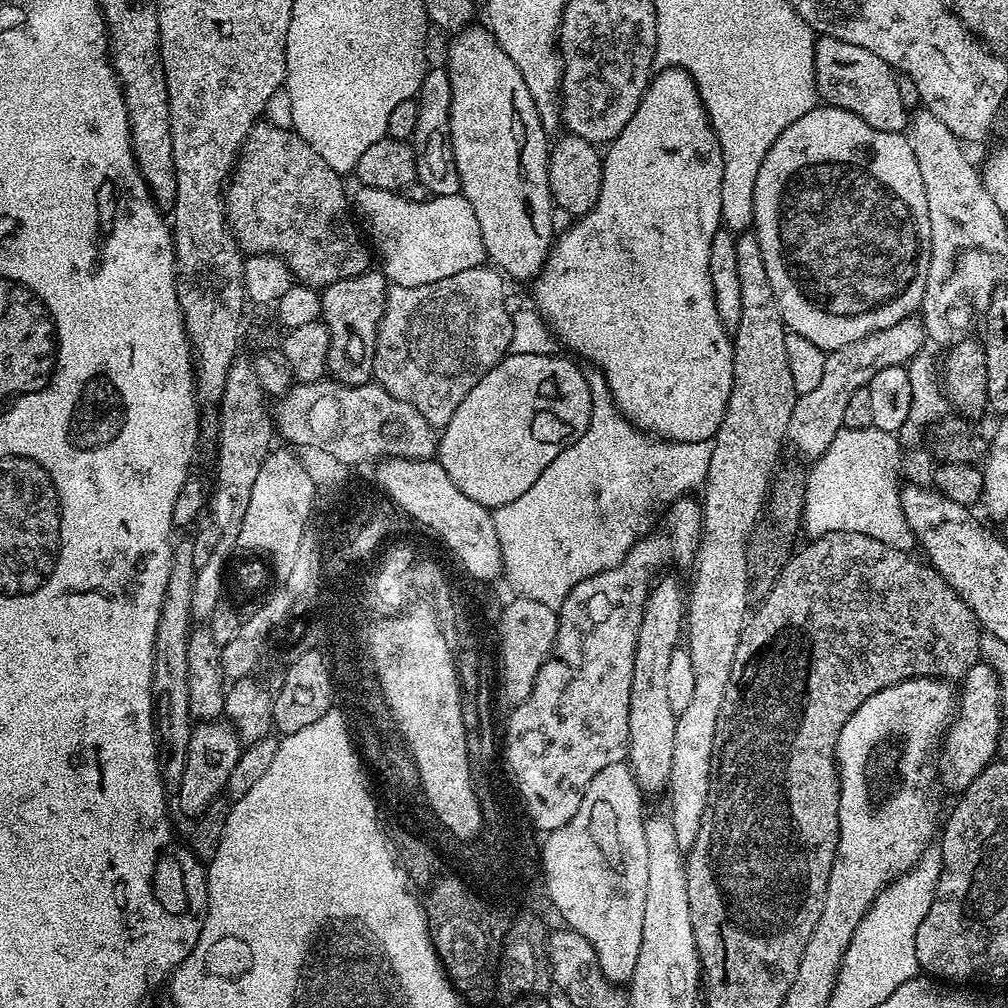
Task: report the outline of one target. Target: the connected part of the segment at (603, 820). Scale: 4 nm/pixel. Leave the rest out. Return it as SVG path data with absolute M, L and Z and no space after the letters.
M627 763L606 766L606 770L598 770L598 774L594 774L594 782L586 786L586 794L582 798L582 806L578 806L578 814L574 814L574 818L570 818L566 826L556 830L556 836L548 839L548 853L546 853L546 860L549 863L548 883L551 886L551 892L556 896L557 906L564 908L564 916L569 916L572 924L578 925L581 931L584 931L594 942L602 974L609 982L617 986L627 985L631 981L635 960L638 958L638 946L642 942L640 927L642 926L642 914L646 910L646 878L650 878L650 854L646 850L646 830L644 829L646 811L644 812L643 799L645 800L645 797L636 785L636 779L632 777L632 769Z

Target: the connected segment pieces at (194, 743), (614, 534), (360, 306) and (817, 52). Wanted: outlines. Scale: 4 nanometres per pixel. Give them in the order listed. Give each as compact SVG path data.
M220 720L200 722L193 727L190 746L186 754L186 766L178 785L180 808L188 816L203 817L212 804L227 789L230 770L238 766L242 741L227 723Z
M595 366L589 367L586 375L590 386L590 394L592 395L590 426L586 426L586 434L582 434L582 438L578 438L573 444L566 446L566 450L562 450L562 454L558 454L558 458L554 458L554 462L550 462L550 466L546 466L546 470L542 470L538 482L534 482L534 486L530 486L530 490L526 490L526 494L521 494L519 498L514 498L514 502L506 502L506 506L497 508L492 512L494 534L498 534L498 546L502 550L503 579L508 579L508 584L513 588L513 593L516 596L534 598L534 602L542 602L542 606L550 606L557 610L562 606L562 602L566 602L566 594L570 594L570 590L574 590L574 586L578 586L578 582L582 582L602 570L610 570L614 566L618 566L622 562L622 558L626 558L628 551L635 546L636 541L642 535L640 527L643 526L648 511L659 500L671 502L689 493L692 490L690 488L699 489L706 477L708 477L710 457L714 455L714 439L686 442L685 444L671 442L652 442L656 444L648 444L649 437L640 429L635 428L620 412L619 406L616 405L612 397L610 386L606 382L606 378L600 373L600 369Z
M369 270L361 276L342 278L320 292L320 319L330 334L327 375L336 383L362 386L373 379L374 350L389 287L383 271Z
M820 36L814 50L814 66L816 67L816 86L821 93L828 95L832 102L843 102L842 107L862 118L872 128L887 132L904 132L910 124L910 109L904 105L898 94L897 73L885 60L878 58L870 50L862 46L854 46L854 42L842 42L833 36Z

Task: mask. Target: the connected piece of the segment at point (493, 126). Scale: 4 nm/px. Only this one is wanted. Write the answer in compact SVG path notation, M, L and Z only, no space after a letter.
M473 22L449 39L452 41L448 44L446 67L452 87L450 142L460 175L460 192L470 202L474 218L478 218L478 230L482 230L487 259L505 277L513 276L516 280L531 282L540 273L540 267L548 256L548 249L554 243L554 201L548 181L550 134L538 118L536 103L534 98L530 98L526 82L522 82L522 74L518 74L518 66L510 62L510 54L502 50L491 27L481 24Z

